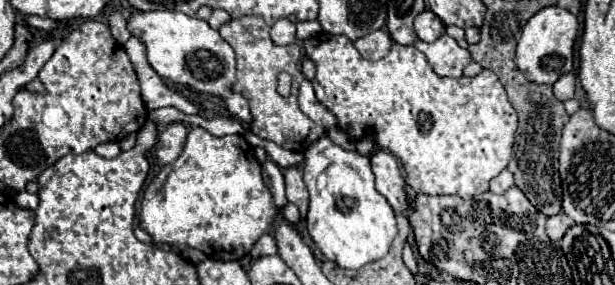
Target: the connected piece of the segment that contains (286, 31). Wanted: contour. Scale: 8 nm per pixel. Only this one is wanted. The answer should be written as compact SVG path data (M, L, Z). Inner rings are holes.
M279 19L271 27L271 41L275 45L291 45L295 41L295 23L289 19Z

